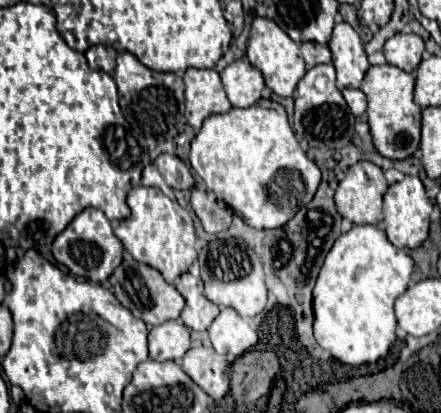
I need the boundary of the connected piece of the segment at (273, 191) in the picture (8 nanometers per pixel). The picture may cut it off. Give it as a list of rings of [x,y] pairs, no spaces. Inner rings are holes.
[[[258,102],[258,106],[232,108],[226,114],[208,116],[192,140],[190,165],[218,200],[224,200],[248,226],[258,230],[284,226],[304,204],[312,200],[320,184],[320,168],[306,158],[290,128],[286,110],[274,102]]]

